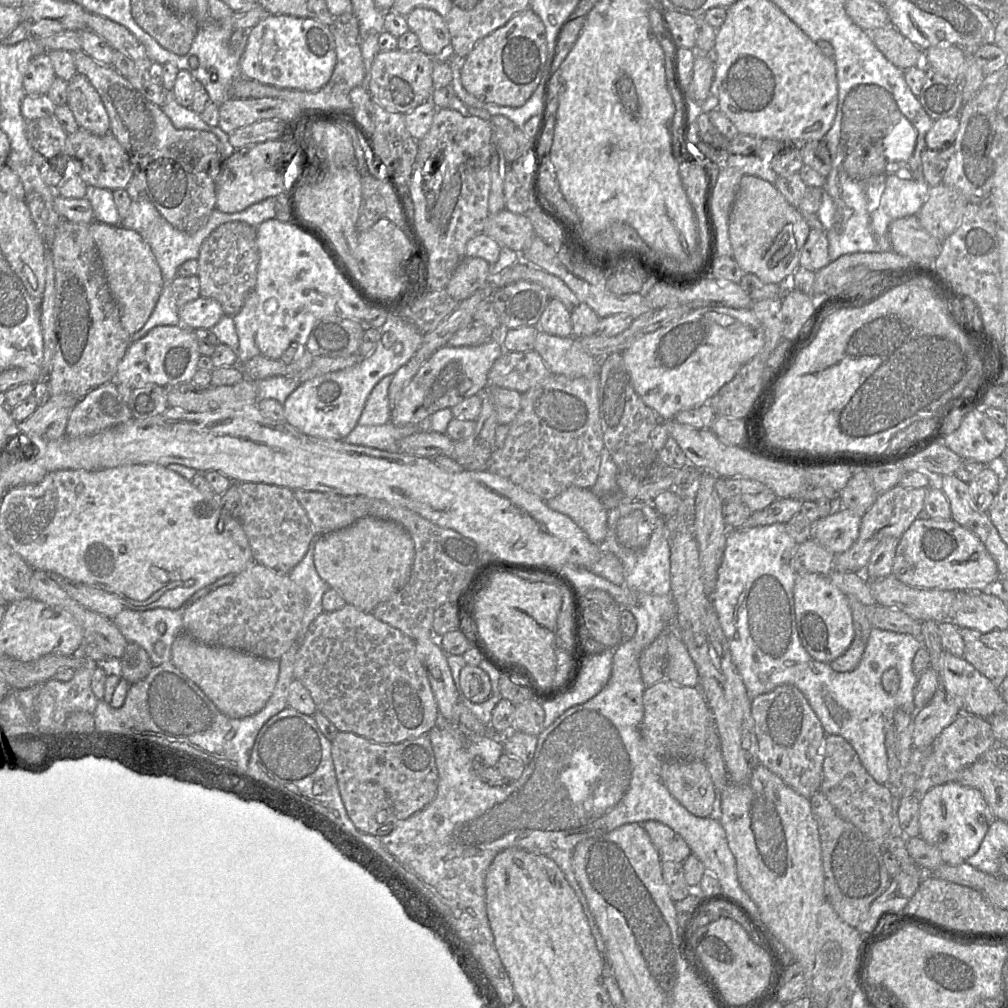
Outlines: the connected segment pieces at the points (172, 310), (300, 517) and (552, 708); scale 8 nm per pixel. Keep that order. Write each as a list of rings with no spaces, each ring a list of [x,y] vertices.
[[[165,284],[157,304],[145,325],[131,335],[130,344],[144,337],[156,326],[182,326],[179,319],[178,307],[169,284]]]
[[[237,483],[241,509],[239,521],[248,538],[253,562],[275,573],[288,574],[308,550],[315,537],[312,524],[293,490],[263,483]]]
[[[614,648],[590,654],[582,665],[574,689],[554,700],[542,702],[545,711],[544,728],[551,726],[569,708],[583,704],[595,697],[606,686],[612,671]]]

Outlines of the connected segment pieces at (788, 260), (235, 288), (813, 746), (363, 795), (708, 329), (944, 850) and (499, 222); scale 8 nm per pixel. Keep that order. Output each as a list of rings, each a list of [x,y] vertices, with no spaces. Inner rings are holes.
[[[743,175],[729,218],[733,258],[744,271],[765,283],[782,284],[799,265],[801,250],[810,227],[797,207],[792,206],[776,186],[753,175]]]
[[[228,222],[217,227],[201,244],[199,249],[198,272],[199,293],[203,298],[212,298],[219,302],[224,314],[230,317],[237,315],[242,309],[249,293],[254,290],[257,279],[259,253],[257,247],[257,230],[245,222]]]
[[[792,684],[777,686],[751,700],[751,715],[754,720],[754,732],[758,743],[759,763],[780,777],[795,792],[807,799],[811,798],[821,787],[824,759],[823,739],[826,734],[804,694]]]
[[[339,731],[332,742],[332,758],[338,786],[348,816],[361,831],[383,836],[389,834],[401,821],[429,804],[438,789],[438,769],[428,735],[397,744],[382,744],[353,732]]]
[[[702,307],[647,333],[622,352],[634,390],[660,420],[707,403],[763,347],[762,324],[750,308]]]
[[[958,781],[945,782],[920,796],[920,837],[936,847],[944,863],[958,865],[979,849],[993,815],[982,793]]]
[[[506,209],[486,218],[483,232],[501,247],[522,253],[536,236],[532,224],[525,214],[512,213]]]

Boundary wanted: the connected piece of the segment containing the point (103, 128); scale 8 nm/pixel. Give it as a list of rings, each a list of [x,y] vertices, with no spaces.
[[[77,72],[68,82],[67,104],[79,128],[98,136],[110,132],[106,108],[97,90],[85,75]]]

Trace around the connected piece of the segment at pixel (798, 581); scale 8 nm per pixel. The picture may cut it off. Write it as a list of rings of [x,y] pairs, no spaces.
[[[797,572],[793,589],[797,632],[803,647],[817,661],[830,663],[851,645],[855,630],[849,600],[825,576]]]

